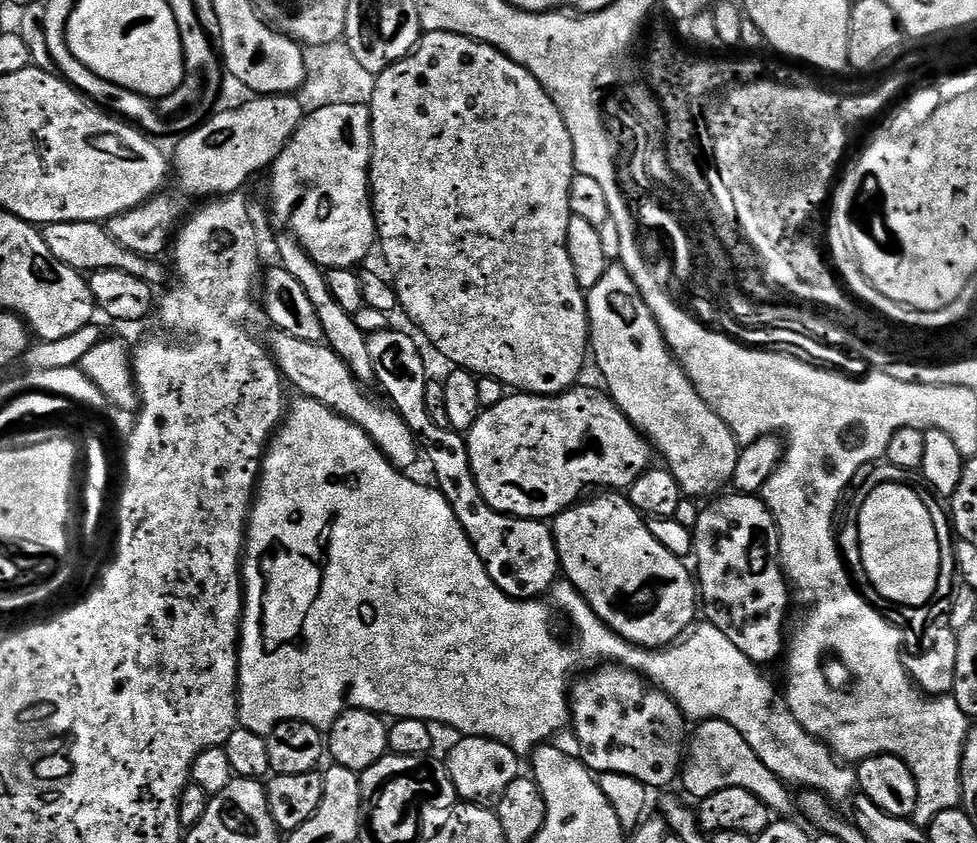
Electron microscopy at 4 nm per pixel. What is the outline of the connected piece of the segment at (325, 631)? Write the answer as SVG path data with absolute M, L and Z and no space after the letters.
M300 398L297 401L293 408L291 405L287 409L280 427L276 429L262 457L262 471L258 477L258 487L250 505L246 525L244 542L246 555L242 560L244 614L240 627L238 666L240 686L236 689L239 727L254 730L254 734L265 738L271 734L274 726L278 726L284 720L301 720L313 724L315 728L327 730L343 712L350 708L361 708L385 718L423 720L433 725L445 724L446 727L460 732L456 734L461 737L485 736L502 742L510 750L514 750L517 756L528 758L541 744L551 741L553 739L551 736L563 724L565 727L569 723L568 698L573 677L589 666L611 662L631 668L632 671L640 673L649 684L662 689L679 706L689 721L725 720L736 727L758 758L777 775L778 779L789 785L798 784L799 789L821 792L827 800L833 802L848 799L851 801L857 795L856 768L841 762L823 740L817 740L801 726L798 718L794 718L794 714L788 708L787 699L783 695L776 696L775 686L760 673L763 671L754 661L746 658L746 654L742 654L742 650L738 650L738 646L734 646L734 642L730 642L730 638L726 638L726 634L722 634L718 626L700 622L701 624L697 623L683 639L668 645L667 648L644 648L638 644L631 644L629 640L624 640L617 632L608 628L575 586L560 582L551 589L550 596L556 599L557 606L568 615L568 620L576 631L572 644L563 644L552 629L552 612L543 604L545 602L543 599L516 600L513 596L507 596L496 585L494 578L490 578L482 558L478 558L466 530L458 522L450 502L446 502L439 488L435 486L427 488L426 485L411 480L408 474L396 468L381 454L376 443L357 424L352 424L346 417L339 416L325 404L307 398Z

